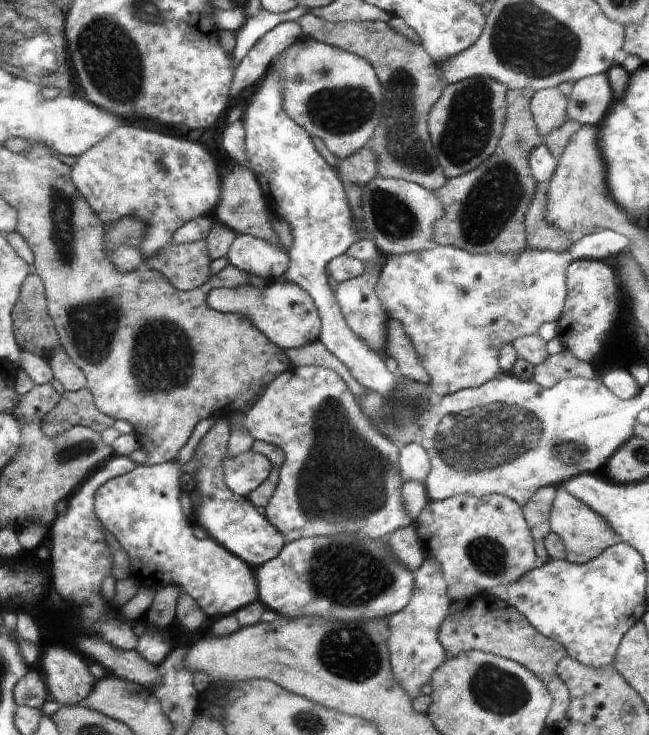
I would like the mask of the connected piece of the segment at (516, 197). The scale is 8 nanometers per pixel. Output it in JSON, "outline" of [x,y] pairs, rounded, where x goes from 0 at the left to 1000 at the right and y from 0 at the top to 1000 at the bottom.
{"outline":[[[817,120],[783,122],[778,176],[764,205],[730,233],[696,241],[686,254],[669,261],[687,286],[669,302],[670,333],[700,335],[737,346],[801,346],[810,336],[809,293],[826,264],[829,250],[815,229],[820,204],[835,189],[820,162],[815,140],[823,131]]]}

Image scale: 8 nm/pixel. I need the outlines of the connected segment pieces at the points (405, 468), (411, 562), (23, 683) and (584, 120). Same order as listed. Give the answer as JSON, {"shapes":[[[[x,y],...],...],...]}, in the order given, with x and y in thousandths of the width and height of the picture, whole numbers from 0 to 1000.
{"shapes":[[[[630,603],[616,608],[612,638],[621,656],[641,653],[641,656],[655,659],[663,634],[659,616],[649,604]]],[[[639,712],[616,718],[613,724],[592,731],[598,737],[601,748],[619,765],[619,770],[629,770],[632,778],[639,780],[655,766],[655,754],[650,751],[647,737],[644,737],[644,725],[641,724]]],[[[46,914],[40,922],[28,928],[22,941],[28,959],[52,965],[66,965],[71,955],[82,951],[68,916]]],[[[935,98],[892,107],[875,136],[875,159],[897,170],[921,171],[943,139],[943,120]]]]}

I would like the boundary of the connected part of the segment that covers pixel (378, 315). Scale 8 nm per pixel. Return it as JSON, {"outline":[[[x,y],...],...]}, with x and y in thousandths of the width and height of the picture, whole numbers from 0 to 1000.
{"outline":[[[570,322],[555,327],[545,332],[545,337],[539,337],[536,343],[545,352],[564,356],[564,369],[556,376],[547,377],[533,384],[524,384],[518,389],[518,403],[521,416],[530,430],[533,441],[539,449],[561,463],[579,482],[587,482],[595,473],[595,463],[599,461],[599,453],[595,452],[595,444],[599,439],[599,426],[595,424],[593,416],[589,415],[587,405],[581,400],[582,378],[586,378],[586,369],[582,367],[582,351],[586,351],[586,340],[576,332]]]}

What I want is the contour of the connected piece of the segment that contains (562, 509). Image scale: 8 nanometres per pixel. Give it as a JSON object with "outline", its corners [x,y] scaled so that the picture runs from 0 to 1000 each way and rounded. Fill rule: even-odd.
{"outline":[[[860,663],[857,667],[857,683],[846,703],[846,713],[851,716],[847,721],[864,732],[875,765],[903,767],[909,762],[920,761],[928,751],[958,737],[952,724],[946,724],[946,718],[924,702],[924,697],[915,697],[906,686],[872,669],[869,664]]]}

